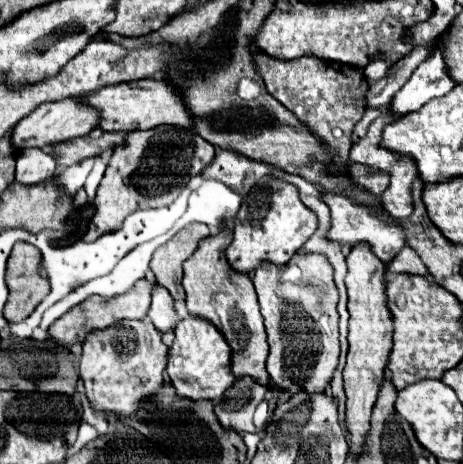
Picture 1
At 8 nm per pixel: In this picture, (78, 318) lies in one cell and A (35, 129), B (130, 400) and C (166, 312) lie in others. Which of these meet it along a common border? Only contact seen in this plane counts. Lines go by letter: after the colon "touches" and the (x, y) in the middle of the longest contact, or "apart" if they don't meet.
A: apart
B: touches (111, 326)
C: touches (150, 300)

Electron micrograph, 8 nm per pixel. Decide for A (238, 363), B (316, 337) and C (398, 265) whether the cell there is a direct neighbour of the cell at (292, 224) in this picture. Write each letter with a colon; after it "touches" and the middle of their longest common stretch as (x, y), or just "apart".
A: touches (227, 259)
B: touches (274, 265)
C: apart

